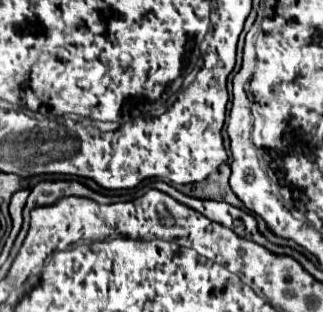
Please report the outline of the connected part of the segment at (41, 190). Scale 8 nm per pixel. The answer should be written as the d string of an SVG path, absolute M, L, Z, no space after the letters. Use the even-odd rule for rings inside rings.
M56 179L56 181L40 181L34 185L34 189L30 191L30 197L28 197L28 203L24 207L24 221L28 223L30 219L30 211L34 207L40 207L40 205L52 205L56 203L62 195L78 195L78 197L90 197L94 201L100 201L100 204L112 204L118 201L130 201L135 198L135 194L127 195L103 195L102 193L96 193L92 191L90 187L86 187L84 183L80 183L78 179Z

